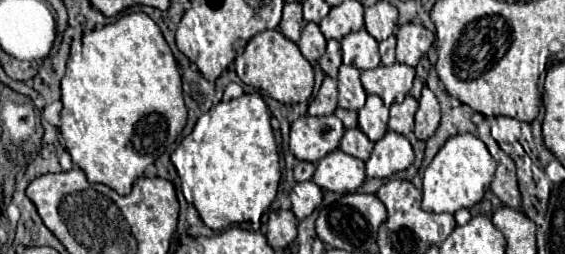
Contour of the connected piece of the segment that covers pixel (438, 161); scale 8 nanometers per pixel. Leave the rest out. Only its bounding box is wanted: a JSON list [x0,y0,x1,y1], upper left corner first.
[423,133,495,213]

